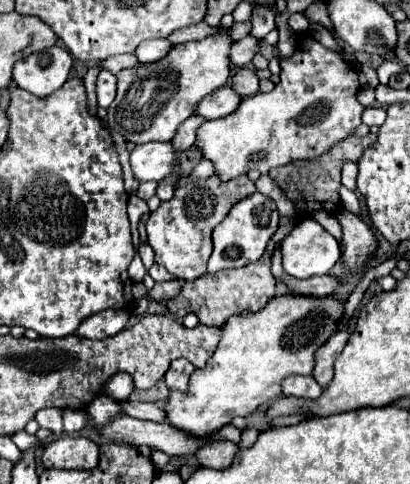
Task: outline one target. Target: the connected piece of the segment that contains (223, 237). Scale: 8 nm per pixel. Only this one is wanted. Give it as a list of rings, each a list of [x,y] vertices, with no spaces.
[[[255,192],[249,198],[237,202],[231,208],[229,216],[213,230],[215,250],[209,258],[207,272],[215,274],[215,272],[221,272],[227,268],[239,268],[239,266],[247,266],[251,262],[257,262],[263,256],[269,238],[277,230],[277,222],[279,222],[277,206],[273,206],[273,200],[263,196],[261,192]]]

